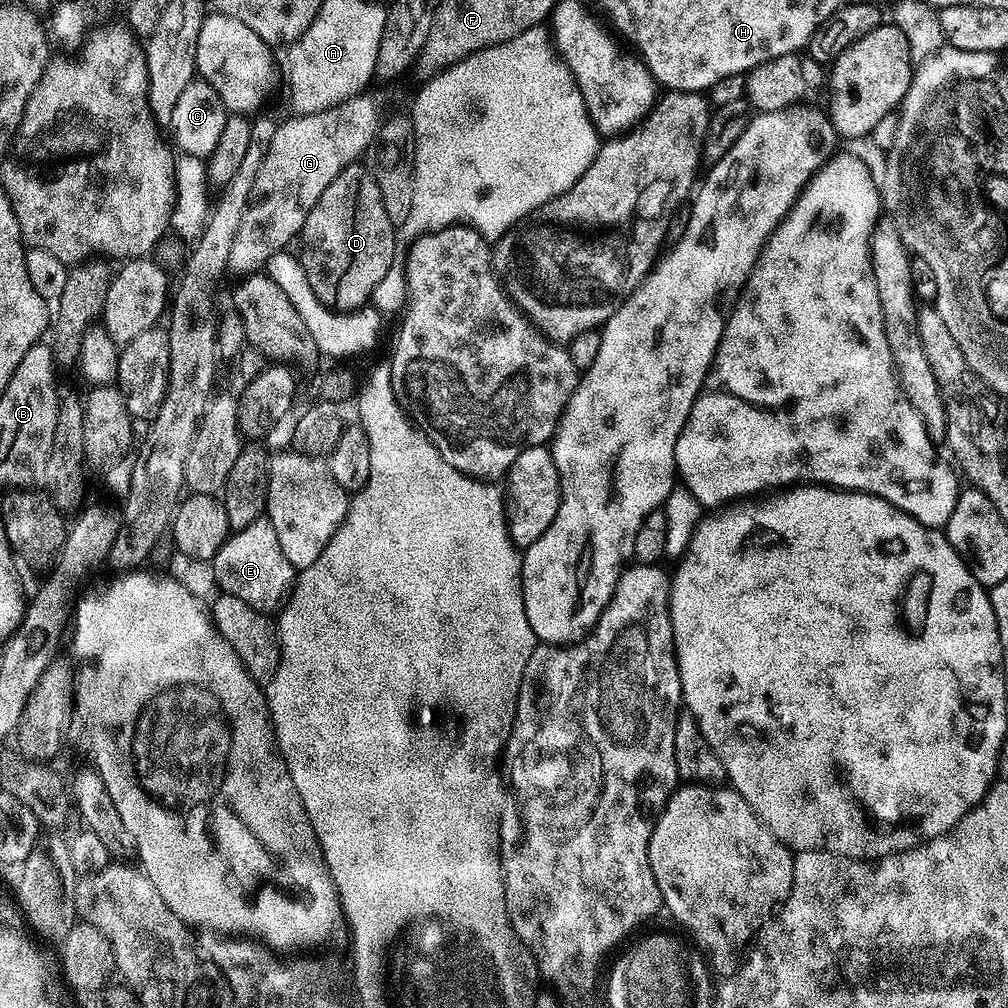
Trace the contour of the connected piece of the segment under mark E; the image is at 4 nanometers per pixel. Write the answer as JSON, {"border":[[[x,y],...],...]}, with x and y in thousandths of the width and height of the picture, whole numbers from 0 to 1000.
{"border":[[[265,514],[248,518],[248,522],[235,524],[227,531],[226,536],[212,550],[208,557],[214,582],[221,589],[232,589],[232,593],[240,593],[252,605],[267,609],[277,608],[290,590],[290,580],[294,578],[296,564],[284,554],[280,541],[276,538],[276,530]]]}

